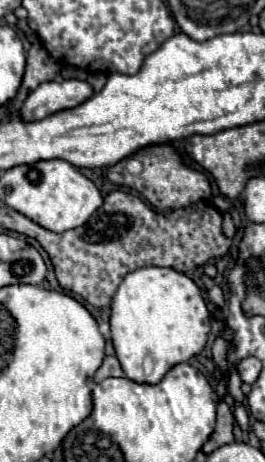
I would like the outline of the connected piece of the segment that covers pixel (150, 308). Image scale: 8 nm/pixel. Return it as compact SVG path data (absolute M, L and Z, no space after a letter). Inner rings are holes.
M141 267L125 275L123 283L119 285L113 303L111 303L111 333L113 333L113 347L117 353L117 359L121 361L121 367L125 375L135 383L159 383L165 373L179 365L189 361L193 355L201 353L201 349L207 343L211 331L211 313L207 309L207 303L201 295L201 289L183 273L175 269L165 267ZM145 357L151 357L153 367L147 377L143 363Z

